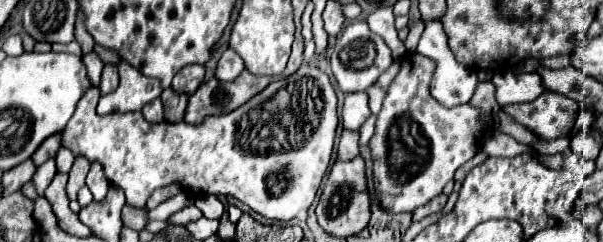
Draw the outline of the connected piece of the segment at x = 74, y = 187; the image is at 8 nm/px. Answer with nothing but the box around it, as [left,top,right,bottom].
[67,156,89,200]

